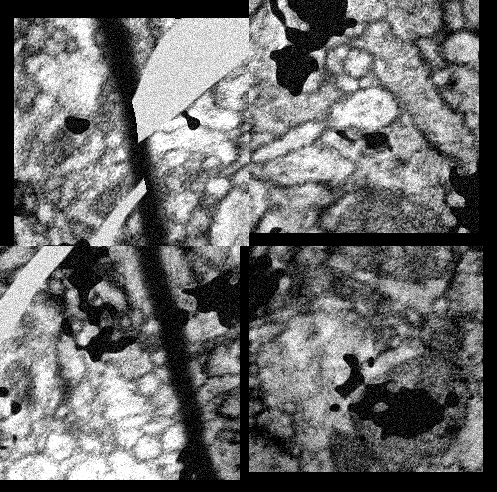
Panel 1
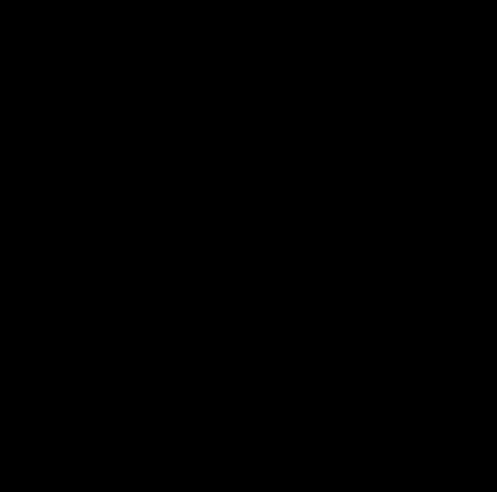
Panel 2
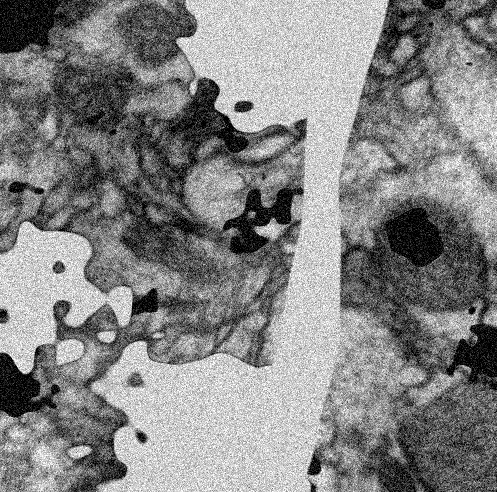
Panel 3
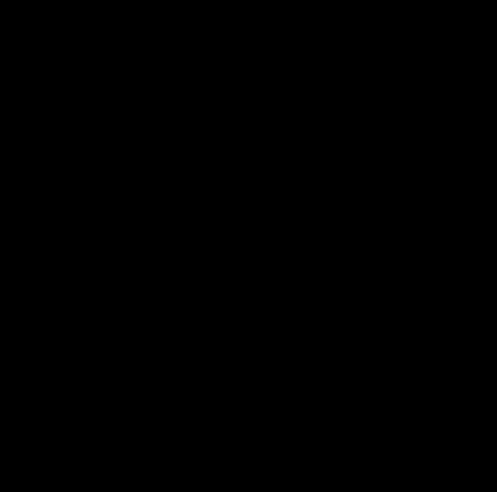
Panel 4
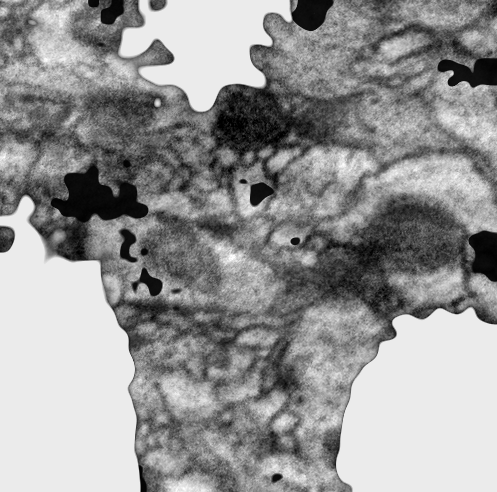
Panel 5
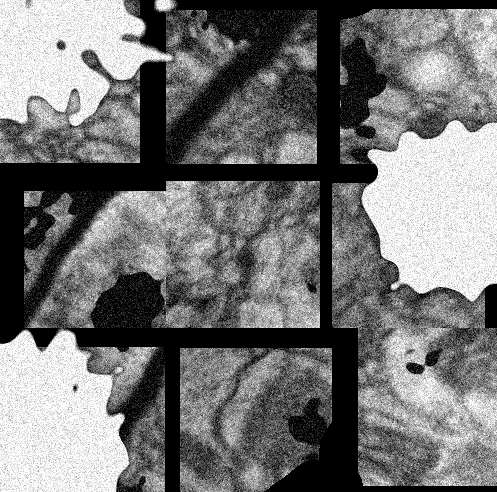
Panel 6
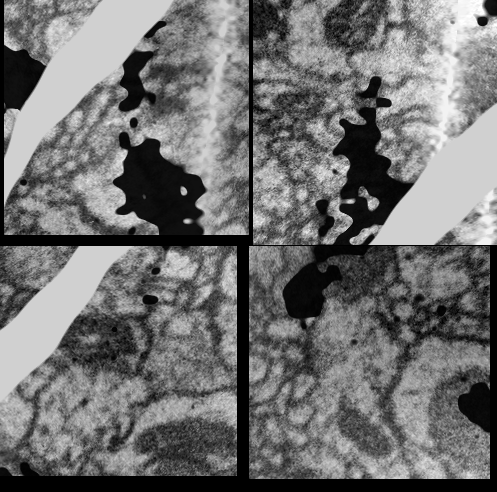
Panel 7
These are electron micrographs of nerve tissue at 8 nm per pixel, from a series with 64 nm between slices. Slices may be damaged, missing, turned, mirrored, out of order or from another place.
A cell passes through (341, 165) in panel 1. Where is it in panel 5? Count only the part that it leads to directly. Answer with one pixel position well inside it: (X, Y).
(322, 184)

